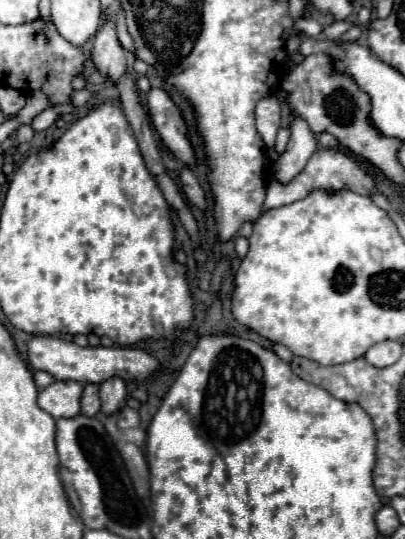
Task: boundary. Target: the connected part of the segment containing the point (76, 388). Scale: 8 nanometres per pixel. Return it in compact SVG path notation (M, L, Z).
M53 381L45 389L39 391L37 403L43 411L59 417L75 417L81 411L79 399L83 393L83 385L75 381Z

